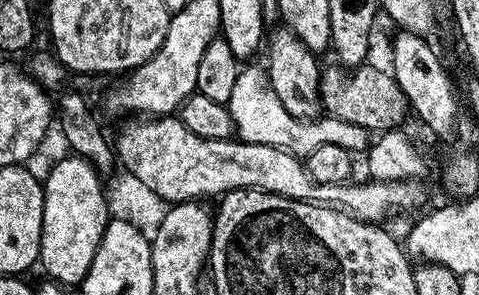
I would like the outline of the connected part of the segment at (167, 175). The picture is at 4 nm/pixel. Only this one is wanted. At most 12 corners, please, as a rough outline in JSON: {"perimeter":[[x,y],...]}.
{"perimeter":[[126,123],[123,169],[168,204],[265,190],[380,224],[416,180],[322,184],[291,149]]}

